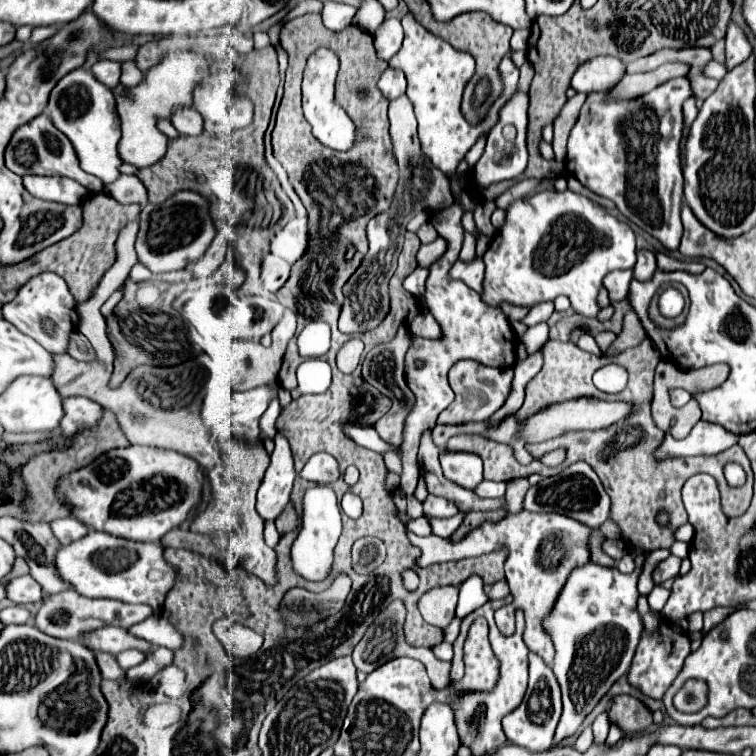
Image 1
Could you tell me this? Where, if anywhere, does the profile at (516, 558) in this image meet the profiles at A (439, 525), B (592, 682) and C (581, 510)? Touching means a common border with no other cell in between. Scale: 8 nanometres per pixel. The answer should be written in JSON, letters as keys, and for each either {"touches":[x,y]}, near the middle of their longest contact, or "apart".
{"A":{"touches":[442,537]},"B":{"touches":[552,611]},"C":{"touches":[579,521]}}

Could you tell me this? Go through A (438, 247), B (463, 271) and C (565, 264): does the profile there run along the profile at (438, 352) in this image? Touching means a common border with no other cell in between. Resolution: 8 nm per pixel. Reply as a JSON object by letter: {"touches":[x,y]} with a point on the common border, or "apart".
{"A":{"touches":[445,250]},"B":{"touches":[461,279]},"C":{"touches":[487,303]}}

